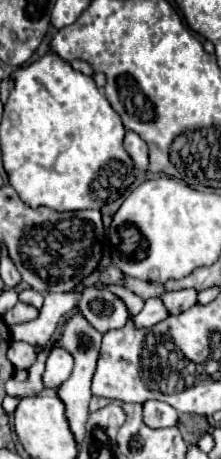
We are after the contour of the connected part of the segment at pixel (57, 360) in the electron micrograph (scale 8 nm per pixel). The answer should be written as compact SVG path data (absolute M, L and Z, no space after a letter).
M56 347L52 349L52 353L48 355L48 361L46 361L46 373L44 373L44 385L50 387L50 389L56 389L60 387L72 373L72 367L74 367L74 359L68 351Z

